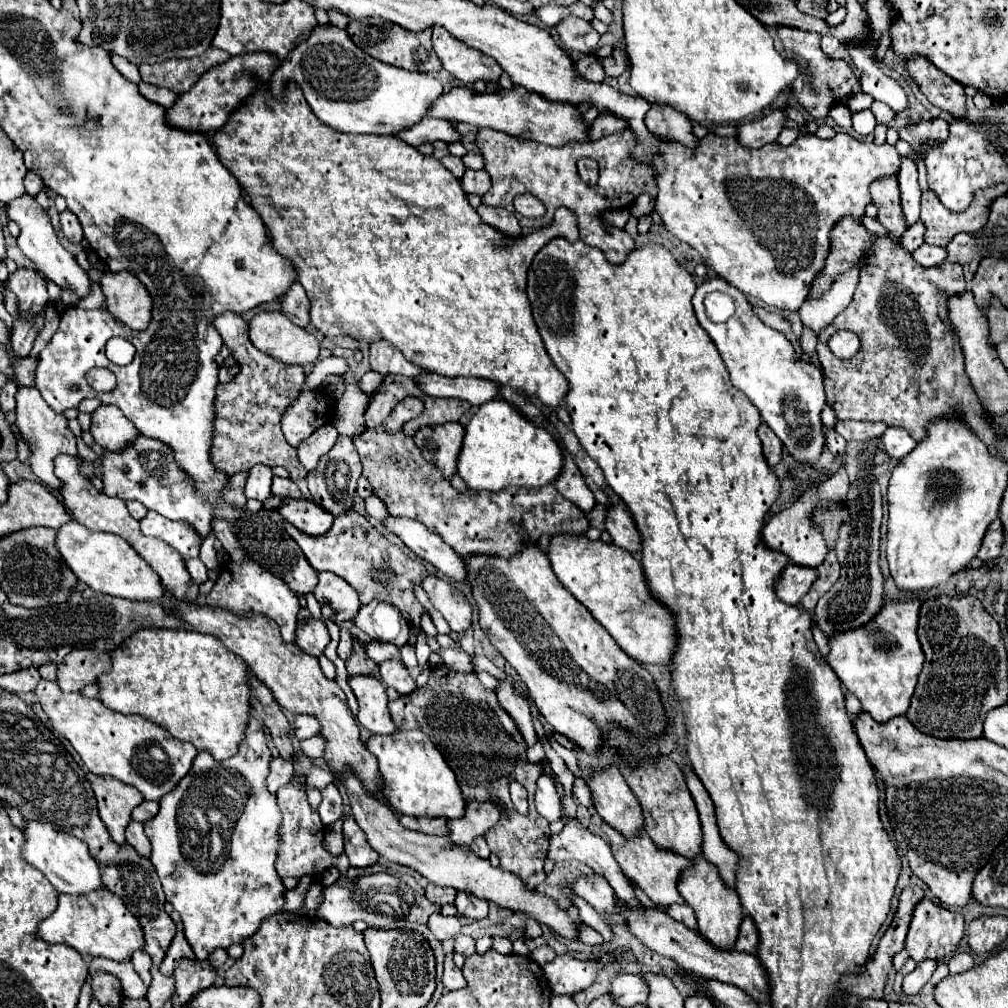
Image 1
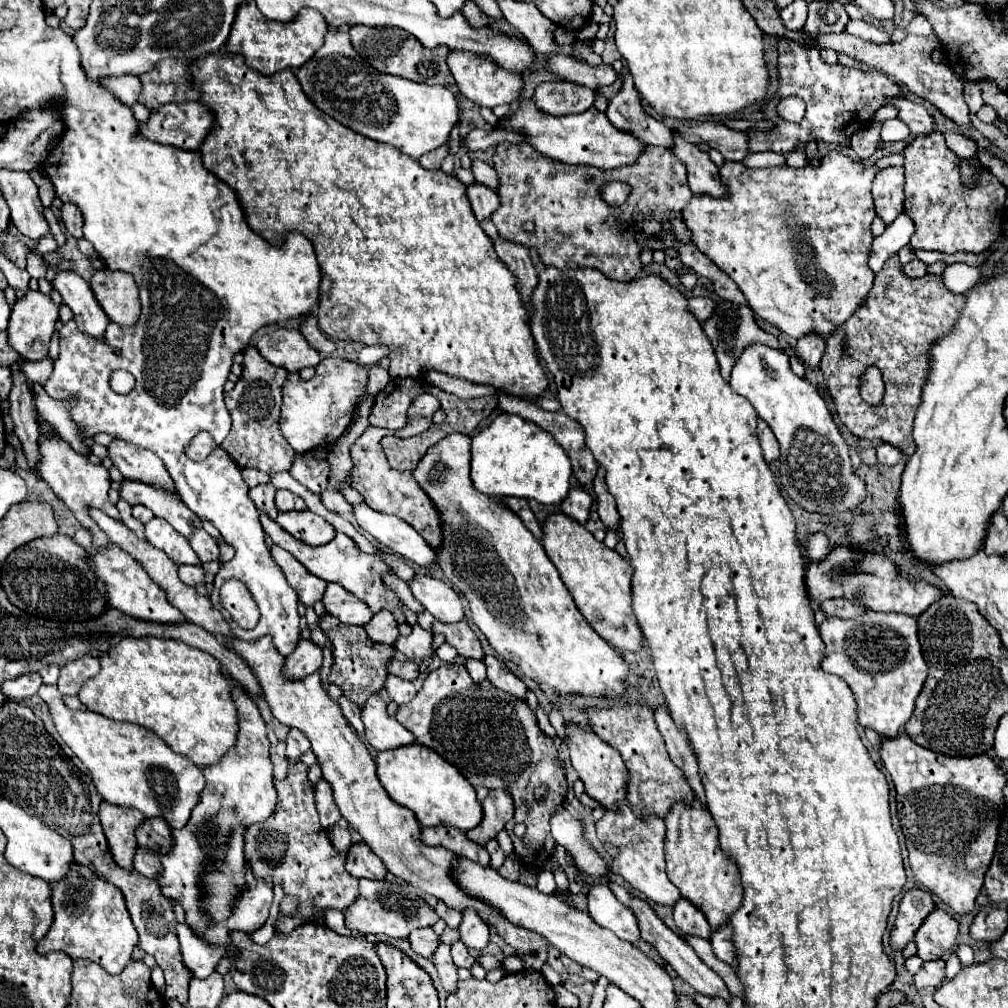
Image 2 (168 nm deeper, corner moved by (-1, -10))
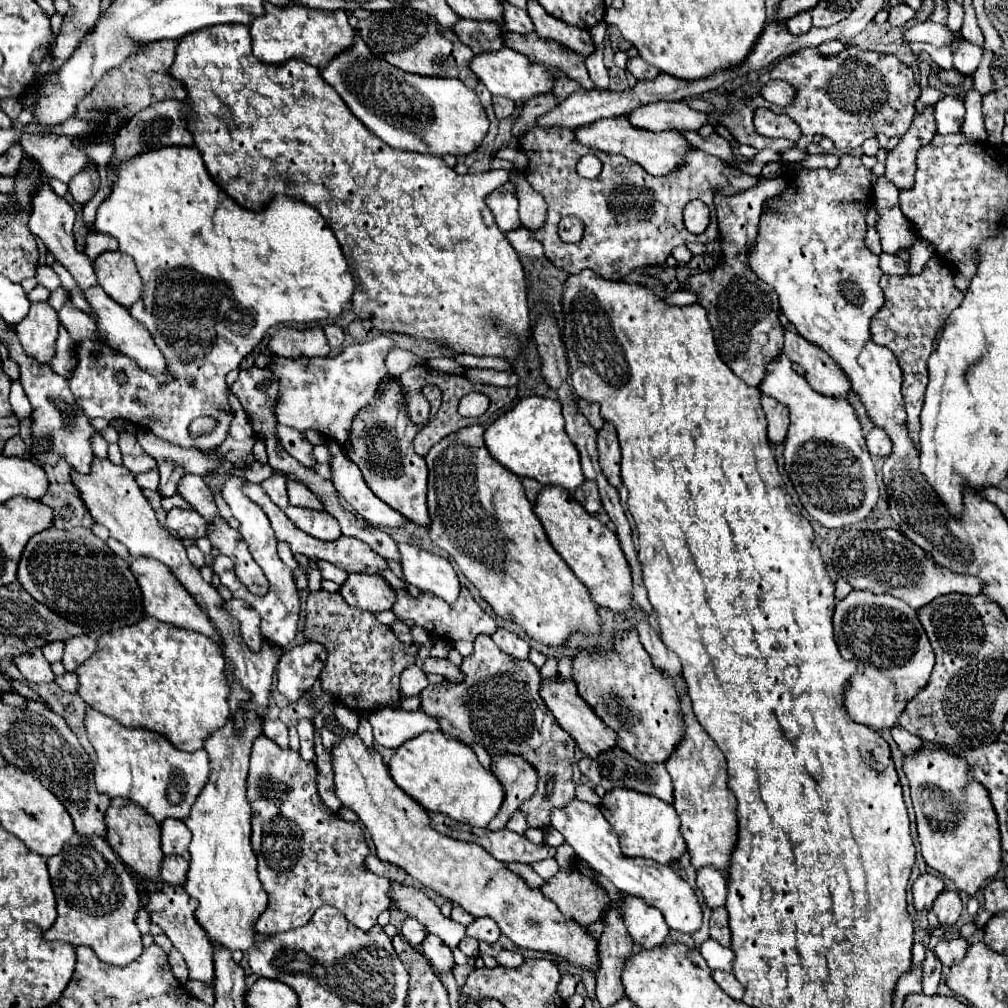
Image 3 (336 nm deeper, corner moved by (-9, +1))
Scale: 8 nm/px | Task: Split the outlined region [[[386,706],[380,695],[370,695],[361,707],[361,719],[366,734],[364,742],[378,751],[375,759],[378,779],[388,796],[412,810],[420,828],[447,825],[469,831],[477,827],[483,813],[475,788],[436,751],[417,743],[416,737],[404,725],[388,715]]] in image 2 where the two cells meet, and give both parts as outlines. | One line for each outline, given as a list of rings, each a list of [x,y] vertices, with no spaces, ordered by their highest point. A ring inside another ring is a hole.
[[[373,694],[361,707],[361,719],[365,728],[364,742],[376,751],[397,749],[416,742],[416,737],[395,717],[388,715],[386,701],[378,694]]]
[[[415,742],[378,752],[377,756],[375,763],[383,789],[394,802],[413,811],[420,828],[447,825],[469,831],[480,824],[483,813],[475,788],[436,751]]]

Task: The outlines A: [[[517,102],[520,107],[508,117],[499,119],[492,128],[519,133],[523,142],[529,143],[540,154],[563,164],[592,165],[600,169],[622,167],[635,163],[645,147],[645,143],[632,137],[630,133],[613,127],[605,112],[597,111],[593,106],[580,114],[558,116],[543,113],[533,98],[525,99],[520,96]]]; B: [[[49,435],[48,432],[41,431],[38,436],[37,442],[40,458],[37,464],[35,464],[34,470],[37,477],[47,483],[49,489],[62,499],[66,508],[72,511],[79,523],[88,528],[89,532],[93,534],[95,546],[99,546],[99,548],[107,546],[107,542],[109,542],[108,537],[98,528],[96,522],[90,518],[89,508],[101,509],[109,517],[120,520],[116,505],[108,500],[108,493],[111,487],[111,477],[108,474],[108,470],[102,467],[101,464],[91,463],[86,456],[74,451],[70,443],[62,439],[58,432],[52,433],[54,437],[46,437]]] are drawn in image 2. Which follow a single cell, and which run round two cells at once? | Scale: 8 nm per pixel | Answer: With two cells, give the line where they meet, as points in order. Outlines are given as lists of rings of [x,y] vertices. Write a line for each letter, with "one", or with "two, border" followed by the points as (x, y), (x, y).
A: one
B: one

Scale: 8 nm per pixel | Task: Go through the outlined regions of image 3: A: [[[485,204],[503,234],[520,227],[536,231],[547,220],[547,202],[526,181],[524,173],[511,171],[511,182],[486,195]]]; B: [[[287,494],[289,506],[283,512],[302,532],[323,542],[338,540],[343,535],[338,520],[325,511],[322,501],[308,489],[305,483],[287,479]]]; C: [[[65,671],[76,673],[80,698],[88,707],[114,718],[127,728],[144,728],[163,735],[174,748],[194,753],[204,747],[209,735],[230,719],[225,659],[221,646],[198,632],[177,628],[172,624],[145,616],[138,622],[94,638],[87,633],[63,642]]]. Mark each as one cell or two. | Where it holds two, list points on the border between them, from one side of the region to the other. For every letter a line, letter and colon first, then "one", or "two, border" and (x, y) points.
A: two, border (510, 182), (514, 185), (518, 203), (517, 212), (523, 226)
B: two, border (289, 505), (307, 508), (324, 511)
C: two, border (96, 638), (95, 650), (75, 672)

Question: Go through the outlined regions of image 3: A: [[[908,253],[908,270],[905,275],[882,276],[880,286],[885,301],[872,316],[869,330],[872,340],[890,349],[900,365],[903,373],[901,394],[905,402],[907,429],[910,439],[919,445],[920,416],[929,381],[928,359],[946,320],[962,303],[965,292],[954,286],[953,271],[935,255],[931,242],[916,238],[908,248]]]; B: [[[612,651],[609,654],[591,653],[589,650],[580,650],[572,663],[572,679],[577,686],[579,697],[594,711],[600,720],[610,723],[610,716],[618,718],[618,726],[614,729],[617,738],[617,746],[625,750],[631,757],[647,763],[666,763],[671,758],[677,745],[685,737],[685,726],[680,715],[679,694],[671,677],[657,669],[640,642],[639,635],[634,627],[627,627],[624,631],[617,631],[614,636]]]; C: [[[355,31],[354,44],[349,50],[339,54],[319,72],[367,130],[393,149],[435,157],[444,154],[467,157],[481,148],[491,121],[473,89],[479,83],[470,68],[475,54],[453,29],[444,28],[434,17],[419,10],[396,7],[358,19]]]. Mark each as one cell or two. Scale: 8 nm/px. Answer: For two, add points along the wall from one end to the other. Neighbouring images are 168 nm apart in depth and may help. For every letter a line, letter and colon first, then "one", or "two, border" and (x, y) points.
A: two, border (935, 255), (918, 273), (906, 274)
B: one
C: two, border (356, 33), (376, 56), (406, 72), (427, 76), (457, 77), (472, 89)

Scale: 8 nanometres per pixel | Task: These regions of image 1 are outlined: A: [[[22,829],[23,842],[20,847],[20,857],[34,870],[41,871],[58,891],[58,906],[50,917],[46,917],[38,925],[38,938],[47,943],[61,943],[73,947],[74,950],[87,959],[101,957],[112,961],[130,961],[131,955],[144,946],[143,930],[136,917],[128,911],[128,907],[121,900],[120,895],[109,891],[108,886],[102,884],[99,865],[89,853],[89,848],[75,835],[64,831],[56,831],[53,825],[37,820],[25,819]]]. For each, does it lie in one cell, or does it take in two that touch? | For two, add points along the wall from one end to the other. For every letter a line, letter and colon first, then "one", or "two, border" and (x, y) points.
A: two, border (101, 885), (80, 894), (66, 892), (58, 894)

